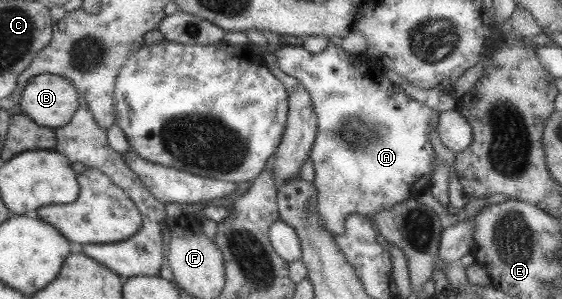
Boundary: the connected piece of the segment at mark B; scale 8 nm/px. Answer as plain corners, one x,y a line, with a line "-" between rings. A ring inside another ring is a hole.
52,74
34,75
22,87
18,105
41,127
56,129
70,121
78,109
78,92
66,78

